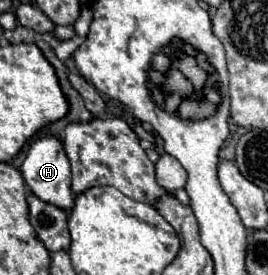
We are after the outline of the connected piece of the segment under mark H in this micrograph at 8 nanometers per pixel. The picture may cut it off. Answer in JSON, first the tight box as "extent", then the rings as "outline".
{"extent":[21,135,73,211],"outline":[[[47,135],[47,137],[39,137],[31,143],[29,153],[21,165],[21,173],[23,179],[27,183],[27,187],[39,197],[45,199],[47,203],[53,203],[65,211],[69,211],[73,207],[73,193],[71,193],[71,167],[69,167],[69,159],[67,153],[63,149],[63,143],[55,137],[55,135]]]}

